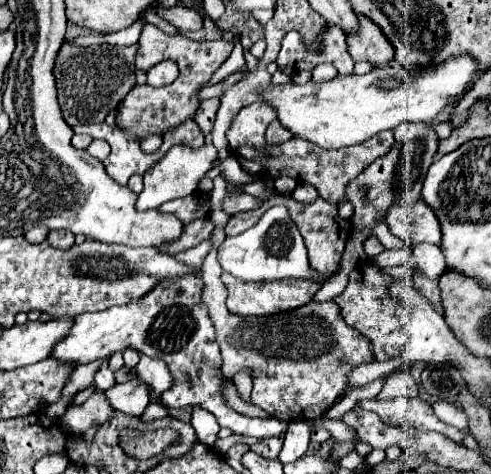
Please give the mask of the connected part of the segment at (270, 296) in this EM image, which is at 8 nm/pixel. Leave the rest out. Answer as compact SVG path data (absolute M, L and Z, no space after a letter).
M228 272L222 274L222 282L228 290L226 306L232 314L238 314L238 316L268 316L268 314L300 308L308 304L314 298L314 294L322 288L322 284L318 282L298 280L298 278L286 278L286 280L274 280L274 282L244 282L244 280L234 278Z

